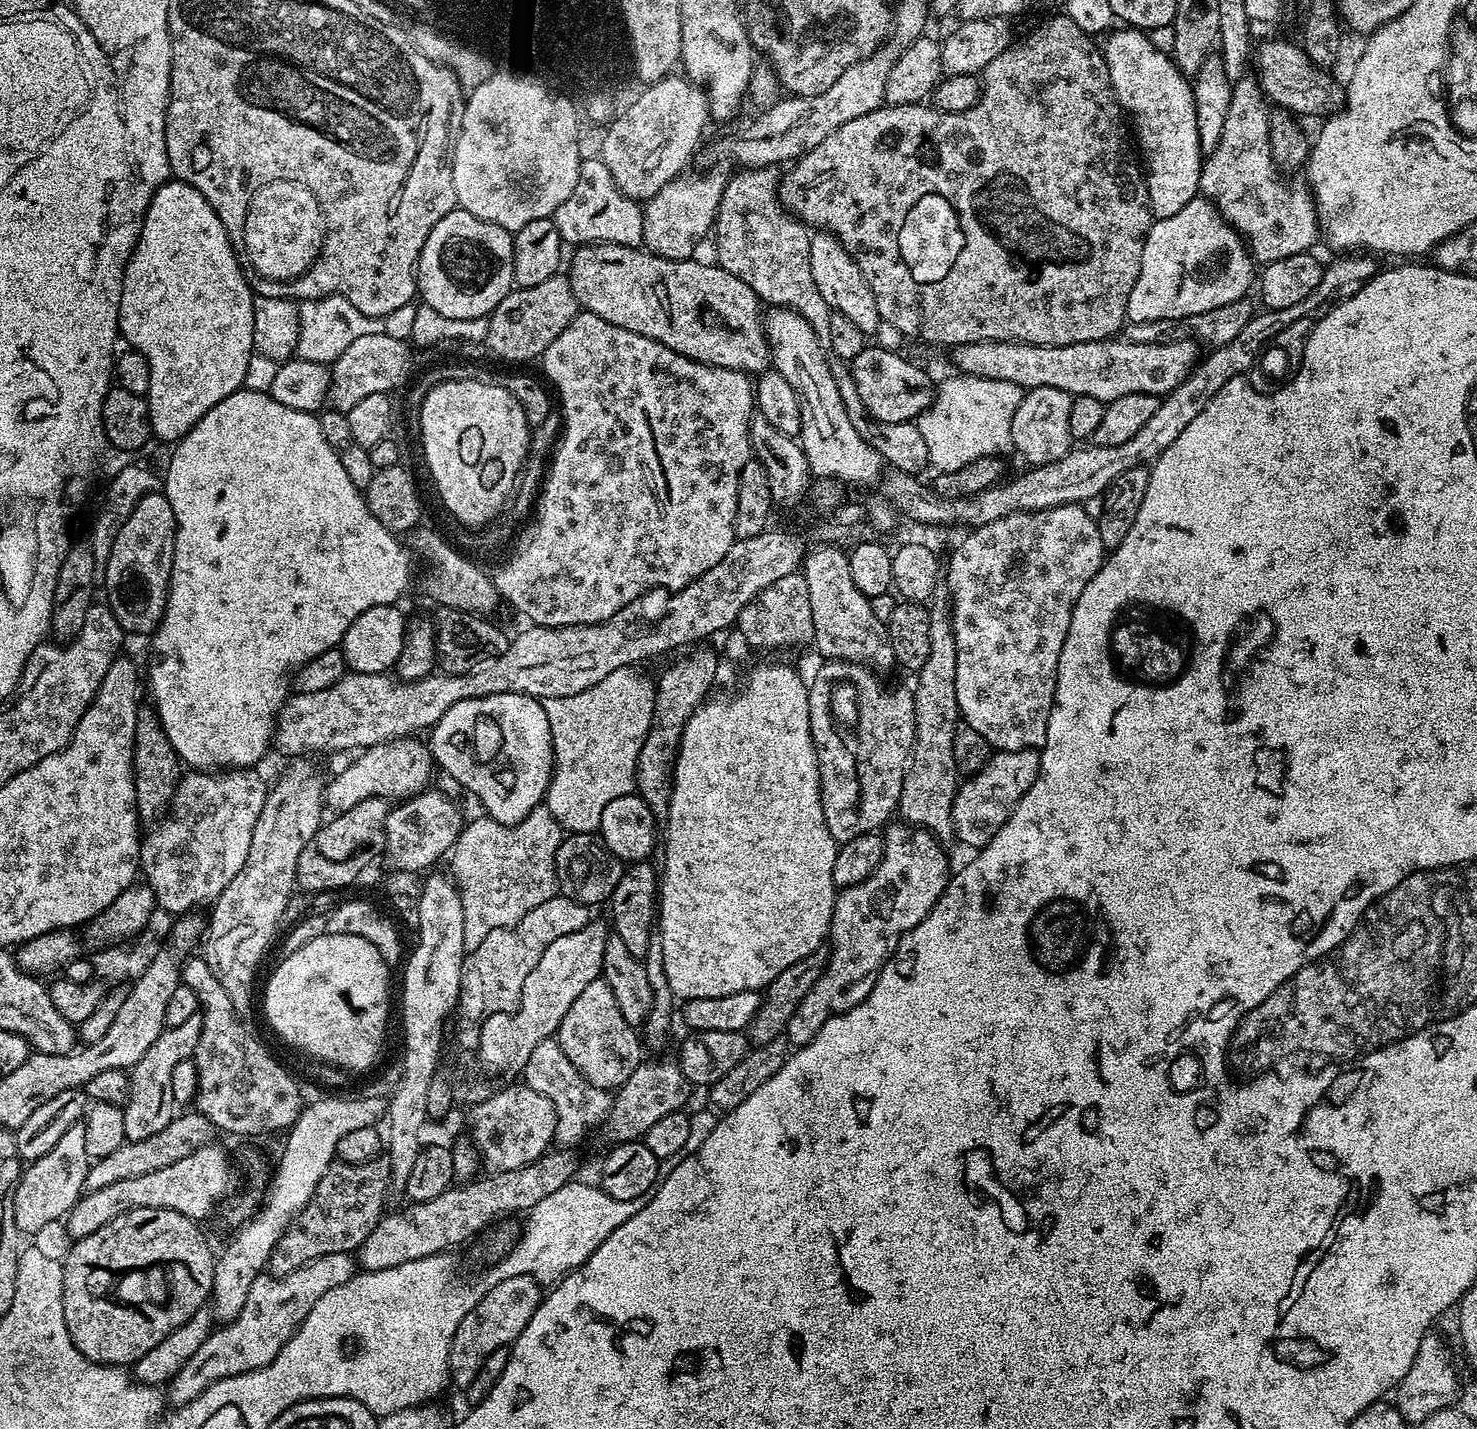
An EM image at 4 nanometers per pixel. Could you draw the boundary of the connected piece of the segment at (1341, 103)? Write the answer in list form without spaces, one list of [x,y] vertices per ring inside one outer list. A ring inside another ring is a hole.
[[[1268,40],[1260,49],[1258,47],[1255,49],[1254,66],[1255,62],[1254,75],[1260,81],[1260,88],[1264,92],[1265,97],[1275,107],[1285,108],[1287,112],[1293,113],[1300,118],[1305,118],[1304,116],[1327,118],[1345,107],[1345,85],[1341,82],[1339,84],[1331,76],[1333,74],[1331,71],[1317,68],[1299,43],[1291,44],[1288,40]]]

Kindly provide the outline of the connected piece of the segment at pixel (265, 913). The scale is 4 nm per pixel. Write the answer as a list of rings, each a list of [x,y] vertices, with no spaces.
[[[296,758],[284,772],[284,777],[268,789],[268,797],[262,806],[262,814],[254,826],[254,834],[250,838],[250,854],[246,854],[246,862],[242,862],[242,870],[234,874],[230,886],[222,890],[222,894],[211,905],[212,917],[206,920],[206,939],[203,941],[204,952],[202,958],[214,970],[214,978],[222,982],[222,987],[230,994],[230,1002],[234,1002],[234,1010],[241,1014],[252,1004],[252,983],[256,980],[256,967],[260,959],[268,952],[272,939],[276,936],[276,927],[292,900],[292,888],[297,887],[296,871],[298,858],[301,857],[302,848],[310,842],[312,836],[321,828],[325,819],[326,805],[324,802],[325,777],[316,773],[312,764],[307,764],[307,759]]]

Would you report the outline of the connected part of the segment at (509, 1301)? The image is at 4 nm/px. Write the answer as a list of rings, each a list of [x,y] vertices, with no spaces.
[[[515,1276],[498,1282],[458,1322],[458,1330],[454,1330],[454,1342],[450,1342],[450,1358],[448,1359],[448,1378],[460,1390],[467,1390],[470,1382],[482,1370],[482,1362],[494,1354],[494,1350],[508,1348],[526,1330],[526,1322],[534,1318],[534,1310],[538,1310],[542,1299],[542,1285],[533,1276]]]

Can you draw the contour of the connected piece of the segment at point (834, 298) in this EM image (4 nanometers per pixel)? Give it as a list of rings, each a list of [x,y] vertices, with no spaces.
[[[827,230],[812,232],[810,271],[814,273],[814,283],[818,285],[818,294],[826,298],[833,312],[846,314],[846,318],[850,318],[850,322],[854,322],[854,326],[858,326],[858,330],[862,330],[865,334],[872,334],[882,328],[878,302],[866,278],[862,278],[862,270],[858,270],[855,258],[842,246],[842,242],[834,233]]]

